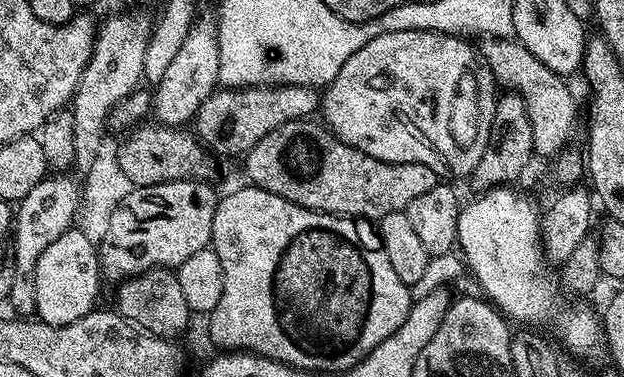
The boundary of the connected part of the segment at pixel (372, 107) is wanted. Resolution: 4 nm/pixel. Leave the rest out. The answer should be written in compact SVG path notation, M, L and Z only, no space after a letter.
M385 32L381 36L377 36L373 40L369 40L369 44L365 44L365 48L360 48L358 52L353 52L353 56L349 56L349 60L345 60L345 68L341 68L341 72L337 72L337 76L329 83L321 94L321 118L328 130L332 134L337 135L342 142L349 144L353 148L357 148L361 152L365 152L369 156L373 156L382 162L396 162L397 164L425 164L429 168L433 168L433 172L442 176L447 180L455 180L451 178L463 178L463 180L470 179L471 174L477 168L477 160L481 160L481 156L485 152L485 148L489 144L489 134L491 132L491 116L495 112L495 99L497 97L497 83L495 77L491 75L491 70L487 63L483 61L482 57L477 56L477 50L470 46L468 39L463 36L456 36L454 34L438 34L437 32Z

